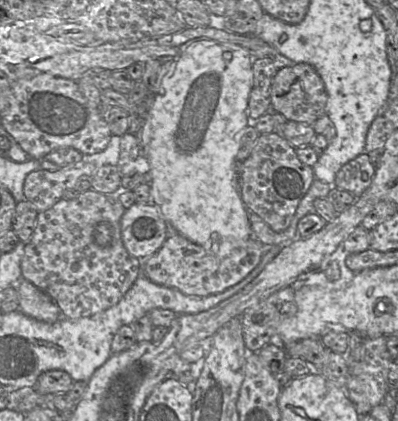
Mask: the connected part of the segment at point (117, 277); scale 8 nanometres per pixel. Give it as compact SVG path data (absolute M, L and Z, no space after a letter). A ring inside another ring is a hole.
M90 188L73 199L62 198L49 209L38 212L32 236L24 244L21 279L46 293L67 319L89 317L116 305L141 273L140 260L128 253L122 241L124 211L118 199Z

